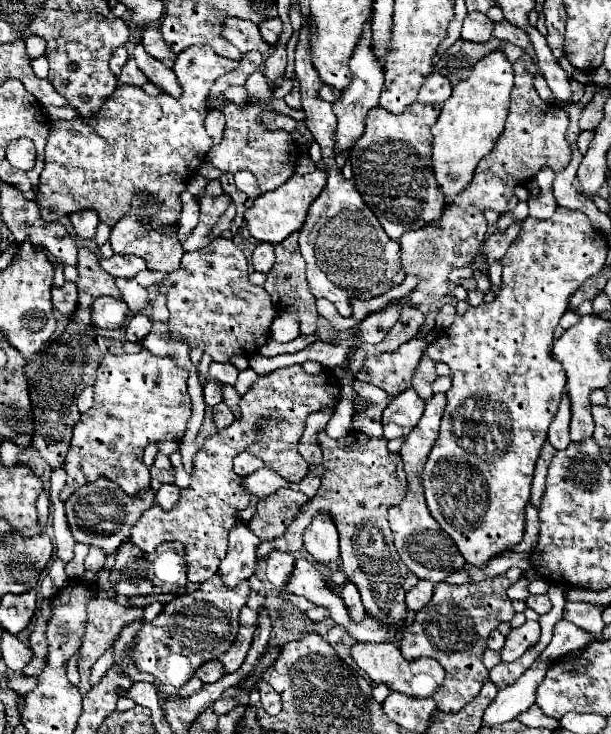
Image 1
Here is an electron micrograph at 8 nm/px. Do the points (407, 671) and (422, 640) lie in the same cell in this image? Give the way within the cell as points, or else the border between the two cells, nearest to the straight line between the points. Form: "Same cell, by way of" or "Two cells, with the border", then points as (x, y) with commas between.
Two cells, with the border (398, 645), (402, 656), (406, 660), (414, 661), (423, 657), (433, 658), (444, 668), (444, 683), (436, 690), (432, 697)

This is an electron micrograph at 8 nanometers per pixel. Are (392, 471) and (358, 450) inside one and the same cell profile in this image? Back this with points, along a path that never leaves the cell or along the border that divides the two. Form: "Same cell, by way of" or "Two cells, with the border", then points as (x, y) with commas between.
Same cell, by way of (390, 466)

